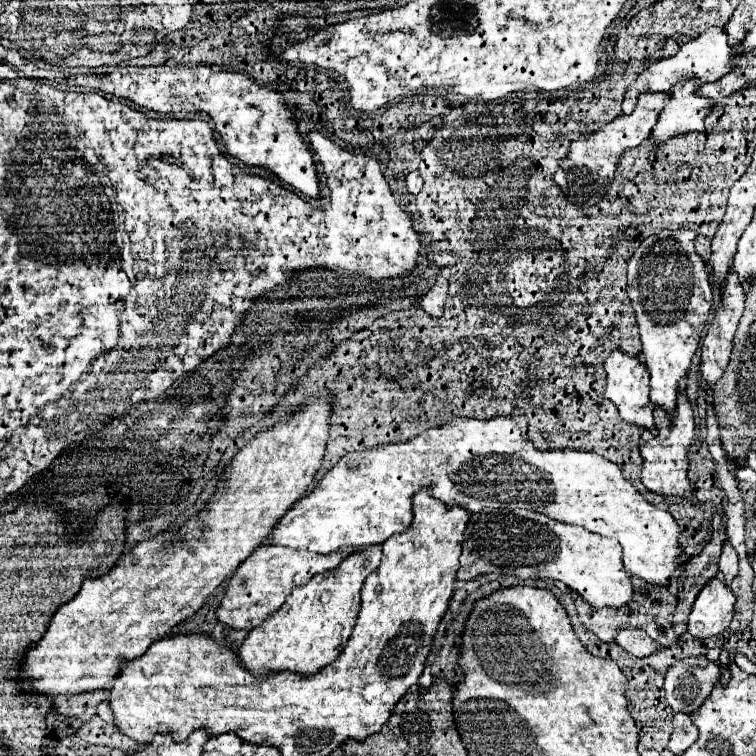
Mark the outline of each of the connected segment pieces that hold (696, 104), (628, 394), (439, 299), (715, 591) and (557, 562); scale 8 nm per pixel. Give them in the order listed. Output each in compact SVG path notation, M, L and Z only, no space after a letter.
M683 80L673 86L671 102L659 114L659 120L653 128L651 138L657 142L665 142L675 134L685 132L703 132L703 120L711 112L713 102L705 100L705 96L697 96L699 80Z
M613 350L605 360L605 370L607 370L607 386L603 396L617 406L623 420L651 430L655 426L655 420L653 420L653 404L649 400L649 370L645 368L645 364L635 356L629 356L621 350Z
M441 268L435 284L429 288L429 292L421 298L421 308L429 314L429 316L441 316L443 314L443 306L445 306L445 298L447 298L447 280L449 280L449 268Z
M719 578L709 580L691 608L687 632L701 640L723 632L733 618L733 604L735 596L731 590Z
M531 510L471 514L457 580L471 580L487 572L511 574L521 580L559 580L581 594L593 608L621 608L629 604L633 596L631 578L623 568L621 544L617 544L617 540L601 538L581 526L569 526Z

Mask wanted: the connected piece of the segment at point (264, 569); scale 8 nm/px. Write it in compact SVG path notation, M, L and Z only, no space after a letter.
M259 546L251 552L251 556L239 564L237 572L231 576L229 584L225 586L221 604L217 608L217 620L235 630L253 630L257 628L273 610L277 610L285 598L293 592L293 588L307 584L319 572L327 572L337 568L341 560L351 554L353 548L345 548L331 554L315 554L307 550L293 550L283 546Z

